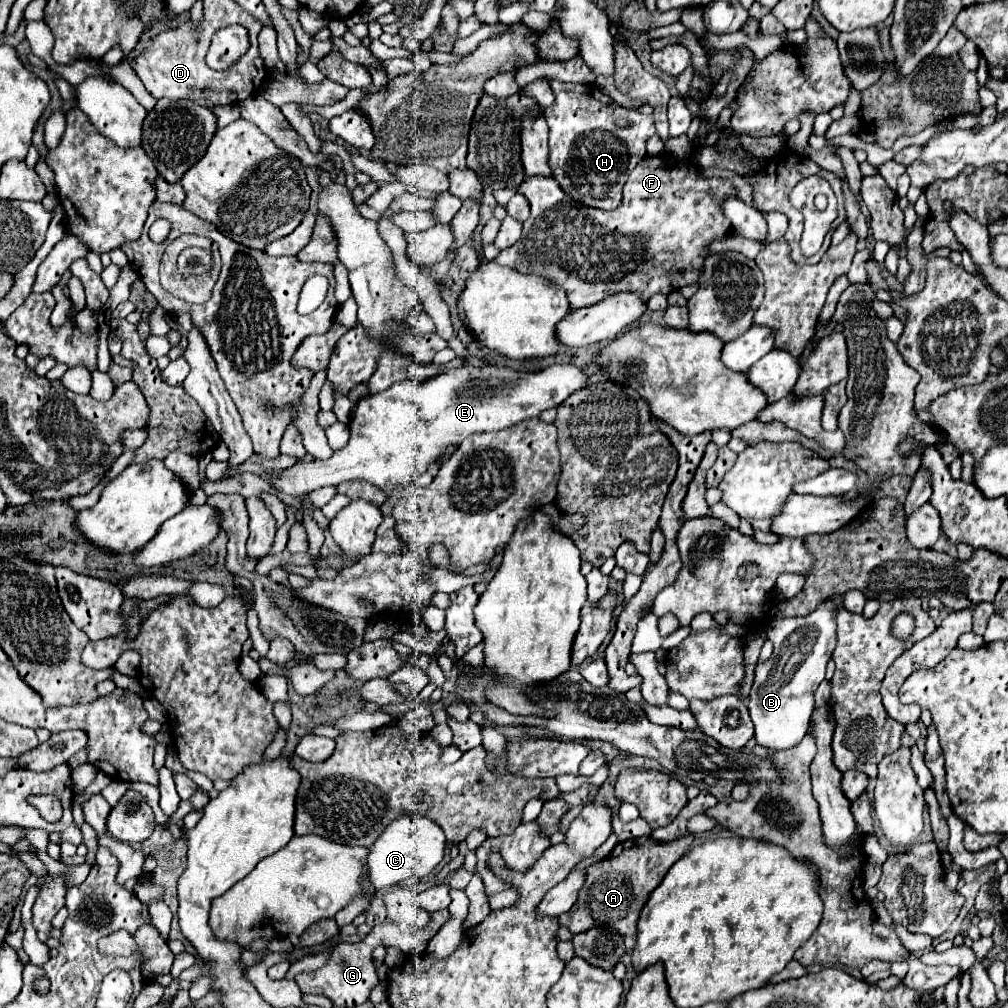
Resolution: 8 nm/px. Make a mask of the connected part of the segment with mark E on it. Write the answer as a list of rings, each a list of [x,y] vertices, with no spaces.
[[[464,365],[424,383],[394,383],[384,393],[358,401],[358,409],[350,421],[350,441],[344,449],[334,451],[326,461],[298,461],[280,477],[274,477],[272,485],[282,493],[300,497],[326,485],[366,479],[390,493],[390,499],[382,505],[382,515],[392,515],[392,505],[398,501],[404,485],[414,475],[430,469],[448,445],[458,445],[472,433],[500,431],[522,419],[538,417],[542,411],[566,401],[586,379],[588,375],[574,365],[550,365],[536,373],[520,373],[492,365]]]

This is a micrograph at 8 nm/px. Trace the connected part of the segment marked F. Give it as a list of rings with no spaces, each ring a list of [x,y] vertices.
[[[666,155],[644,157],[636,165],[636,169],[626,181],[622,205],[614,211],[596,211],[592,207],[580,205],[578,201],[568,197],[550,177],[528,177],[520,185],[518,193],[528,199],[532,213],[524,221],[520,241],[510,249],[500,251],[494,261],[498,265],[512,267],[520,273],[532,273],[554,281],[566,291],[570,309],[594,305],[606,295],[614,295],[620,291],[634,291],[644,301],[648,301],[656,293],[670,295],[672,291],[684,285],[696,283],[704,259],[710,255],[710,243],[716,239],[724,239],[728,233],[732,233],[732,225],[722,213],[722,203],[728,197],[738,195],[732,183],[716,175],[704,175],[700,167],[692,161],[668,165]]]

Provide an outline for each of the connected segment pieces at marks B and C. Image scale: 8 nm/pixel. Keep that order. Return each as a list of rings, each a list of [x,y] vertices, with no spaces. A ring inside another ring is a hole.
[[[824,601],[808,617],[774,619],[766,627],[766,635],[774,643],[774,653],[768,661],[756,665],[754,685],[748,695],[754,739],[760,747],[772,751],[792,749],[806,735],[814,711],[814,691],[824,681],[826,663],[836,647],[836,609],[834,601]]]
[[[418,813],[402,815],[394,819],[370,847],[370,857],[368,857],[370,881],[374,883],[376,889],[386,889],[400,881],[422,879],[442,861],[444,847],[446,847],[444,831],[434,821]]]

